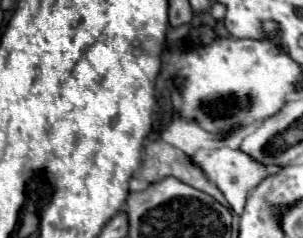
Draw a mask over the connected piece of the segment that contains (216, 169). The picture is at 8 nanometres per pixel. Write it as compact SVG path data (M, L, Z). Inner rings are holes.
M223 147L223 149L199 149L195 155L193 155L193 161L205 171L205 175L223 191L223 195L227 197L231 209L241 215L243 213L243 207L245 207L245 201L247 201L247 195L251 189L255 189L267 175L271 173L277 173L281 171L283 167L281 165L261 165L259 161L253 161L253 157L249 157L247 153L243 153L241 149L229 149L229 147Z

